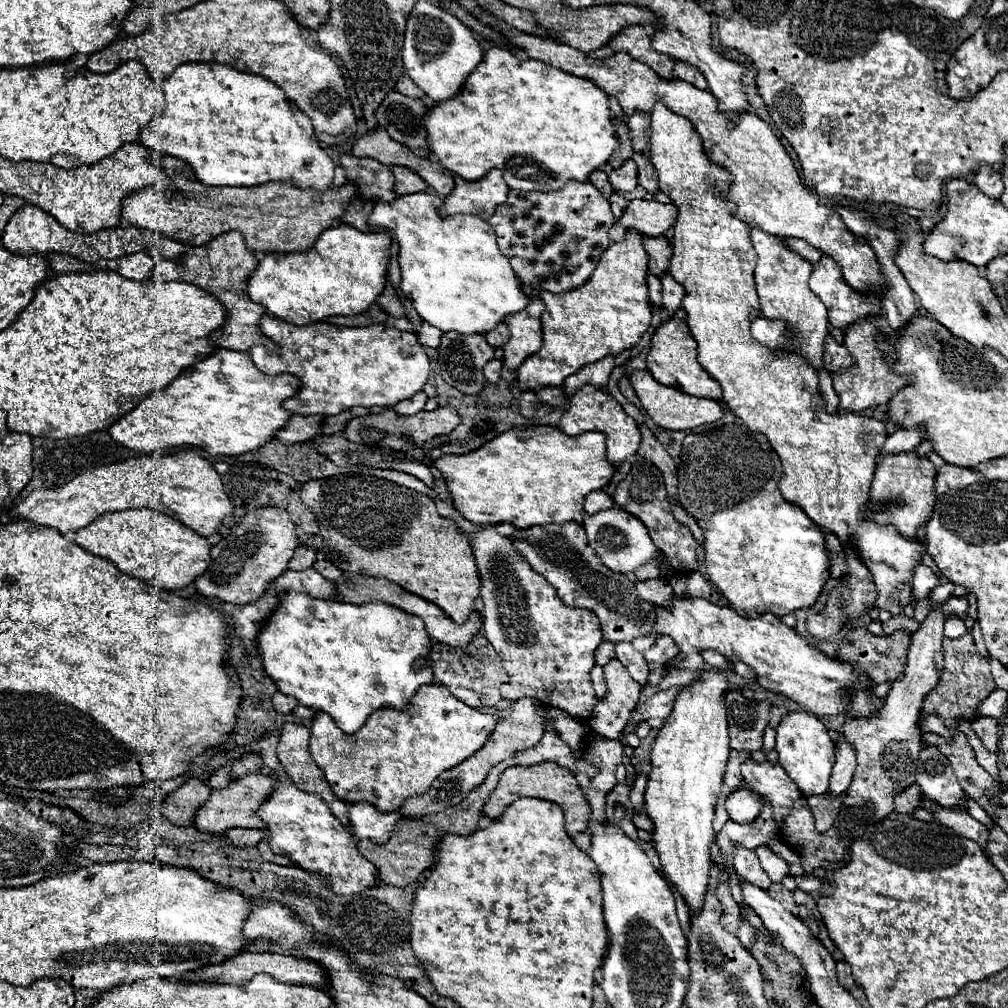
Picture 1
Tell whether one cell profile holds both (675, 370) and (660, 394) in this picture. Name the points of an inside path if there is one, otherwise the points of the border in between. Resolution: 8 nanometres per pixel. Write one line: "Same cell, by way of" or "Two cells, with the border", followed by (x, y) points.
Two cells, with the border (647, 370), (662, 385), (675, 387), (694, 397), (722, 401)

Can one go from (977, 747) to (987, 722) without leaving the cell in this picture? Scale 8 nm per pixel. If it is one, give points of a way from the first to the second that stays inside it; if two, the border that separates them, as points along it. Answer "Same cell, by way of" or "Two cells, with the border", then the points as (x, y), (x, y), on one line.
Two cells, with the border (971, 722), (972, 729), (980, 738), (980, 741), (987, 747), (987, 750), (992, 753), (996, 752)

